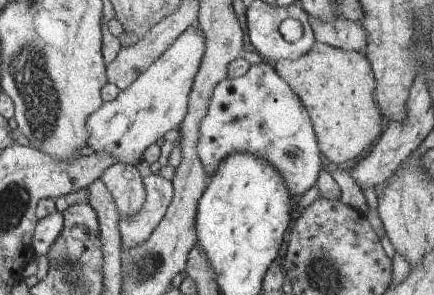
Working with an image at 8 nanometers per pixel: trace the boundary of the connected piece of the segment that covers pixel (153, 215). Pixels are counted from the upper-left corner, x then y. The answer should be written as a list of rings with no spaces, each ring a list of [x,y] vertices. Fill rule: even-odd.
[[[150,174],[141,180],[145,189],[144,201],[136,212],[136,217],[126,219],[126,221],[152,221],[150,229],[153,230],[172,201],[173,185],[171,181],[158,174]]]

